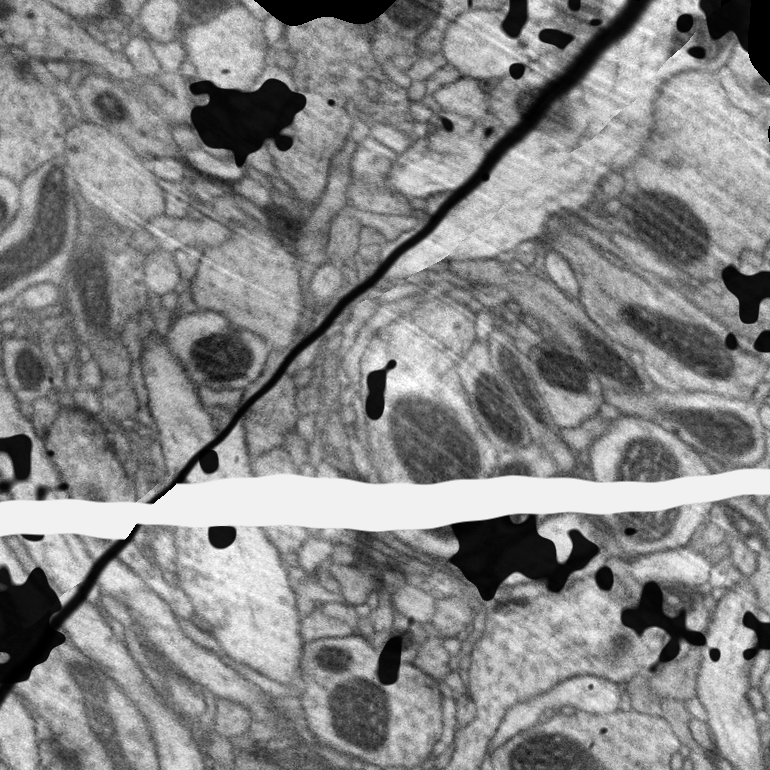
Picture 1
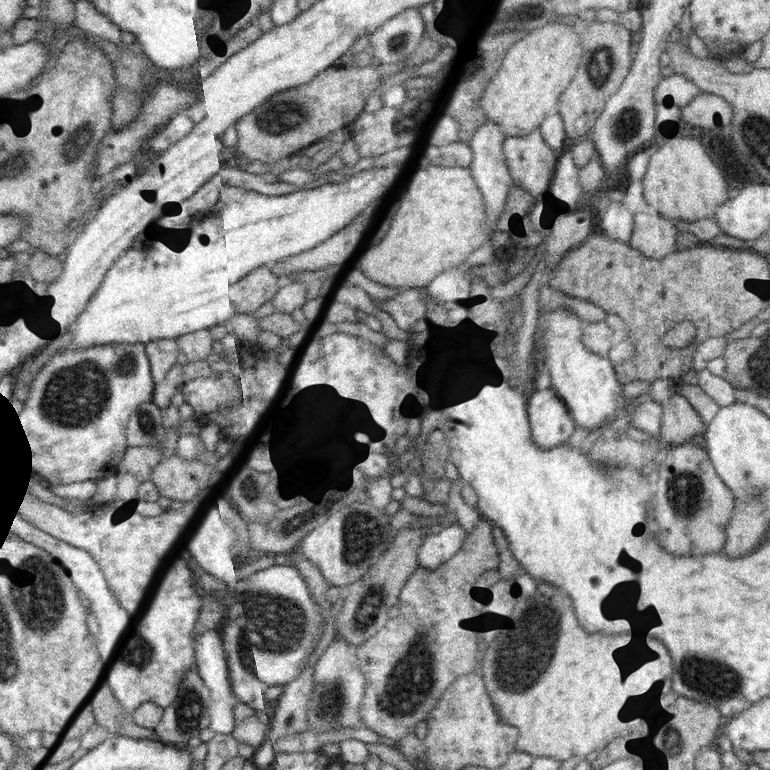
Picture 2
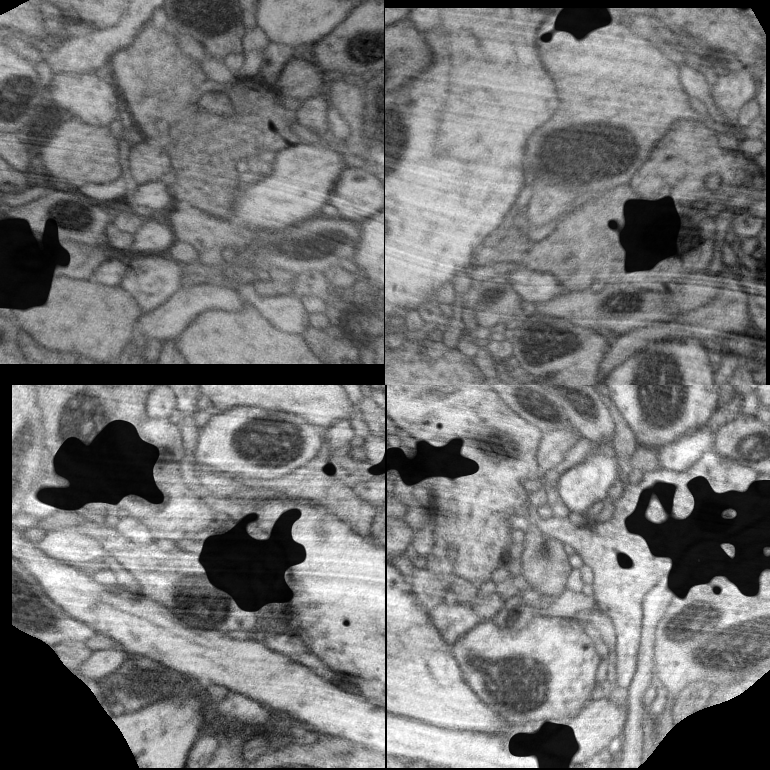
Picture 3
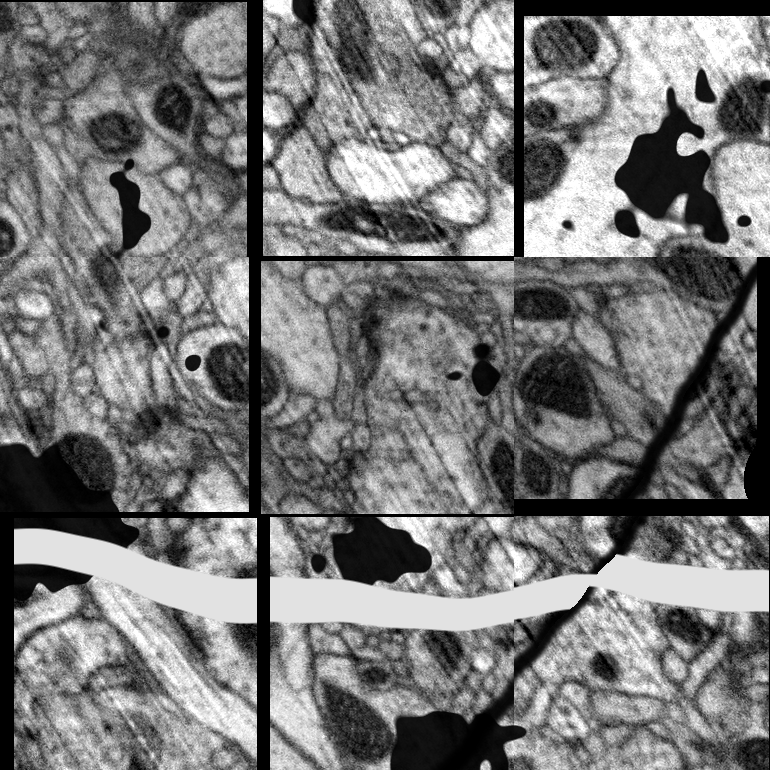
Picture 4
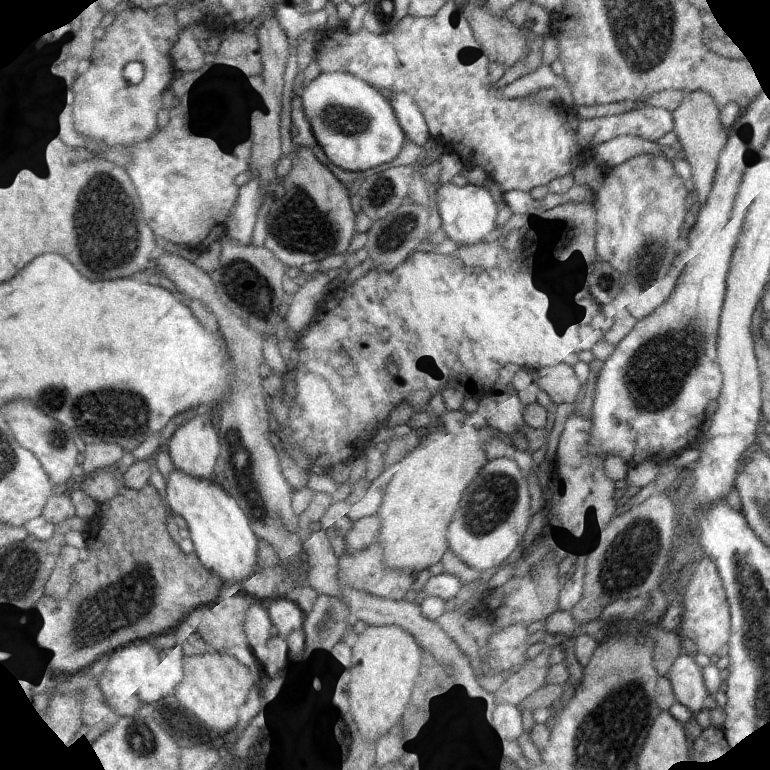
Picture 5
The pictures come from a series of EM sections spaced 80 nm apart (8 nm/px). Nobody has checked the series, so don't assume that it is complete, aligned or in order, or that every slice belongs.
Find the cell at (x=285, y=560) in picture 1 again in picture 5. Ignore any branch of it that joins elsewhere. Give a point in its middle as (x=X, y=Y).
(x=562, y=385)

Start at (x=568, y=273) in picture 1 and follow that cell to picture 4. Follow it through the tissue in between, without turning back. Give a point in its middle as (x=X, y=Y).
(x=596, y=341)

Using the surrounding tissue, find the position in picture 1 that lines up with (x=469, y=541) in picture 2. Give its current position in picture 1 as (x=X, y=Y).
(x=562, y=256)

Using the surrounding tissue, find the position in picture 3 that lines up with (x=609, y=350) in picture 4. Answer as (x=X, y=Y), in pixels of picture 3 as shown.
(x=565, y=284)

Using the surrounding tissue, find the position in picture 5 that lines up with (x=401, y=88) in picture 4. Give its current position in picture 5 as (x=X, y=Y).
(x=129, y=544)

